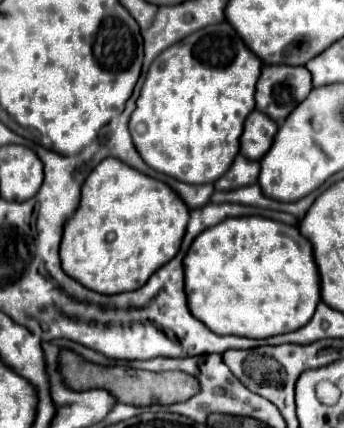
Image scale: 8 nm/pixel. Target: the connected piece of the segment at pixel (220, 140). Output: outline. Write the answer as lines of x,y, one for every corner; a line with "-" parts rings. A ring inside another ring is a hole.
224,21
208,25
182,43
176,43
162,51
150,65
136,111
130,117
132,141
148,167
158,173
170,175
182,183
204,185
218,181
232,165
240,149
240,133
244,119
254,109
254,85
260,77
262,63
240,41
238,33

